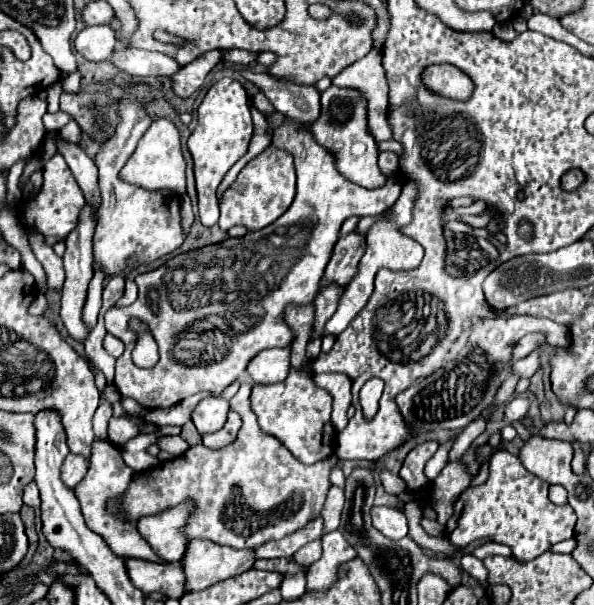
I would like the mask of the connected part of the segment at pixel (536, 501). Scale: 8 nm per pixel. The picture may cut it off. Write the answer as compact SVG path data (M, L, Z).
M500 450L492 456L490 462L490 474L488 480L480 486L470 486L466 488L454 502L454 514L448 520L448 540L452 546L456 548L466 548L472 540L478 538L486 538L490 536L494 542L500 544L508 544L514 552L514 556L522 562L534 560L536 556L540 556L542 552L550 550L550 546L568 540L574 536L574 526L576 526L576 516L574 510L570 506L556 506L548 500L548 484L544 480L540 480L538 476L534 476L532 472L528 472L522 462L518 460L518 456Z

